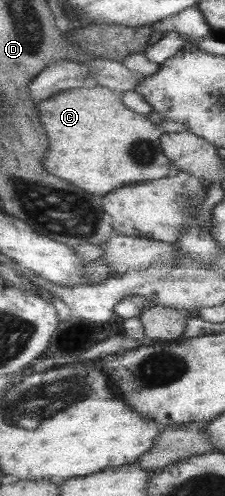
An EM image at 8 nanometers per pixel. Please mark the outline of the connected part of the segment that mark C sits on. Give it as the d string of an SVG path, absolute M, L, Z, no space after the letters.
M95 85L68 89L38 102L36 109L45 131L49 133L49 151L42 161L44 168L100 198L125 185L173 177L179 173L162 148L160 137L163 132L146 115L129 109L108 87Z

